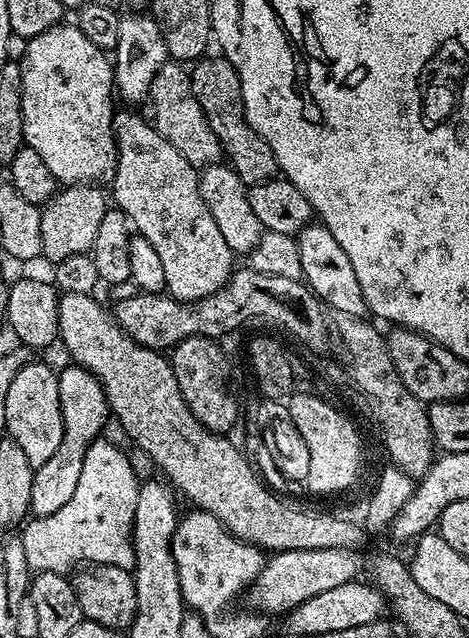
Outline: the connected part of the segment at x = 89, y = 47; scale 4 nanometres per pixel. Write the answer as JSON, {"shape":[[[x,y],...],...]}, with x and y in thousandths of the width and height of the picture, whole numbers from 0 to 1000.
{"shape":[[[128,34],[96,52],[55,63],[45,91],[45,165],[49,166],[49,223],[85,243],[104,271],[134,290],[183,287],[228,290],[245,279],[254,235],[245,226],[249,168],[237,163],[245,143],[245,114],[230,82],[220,80],[158,36]]]}

